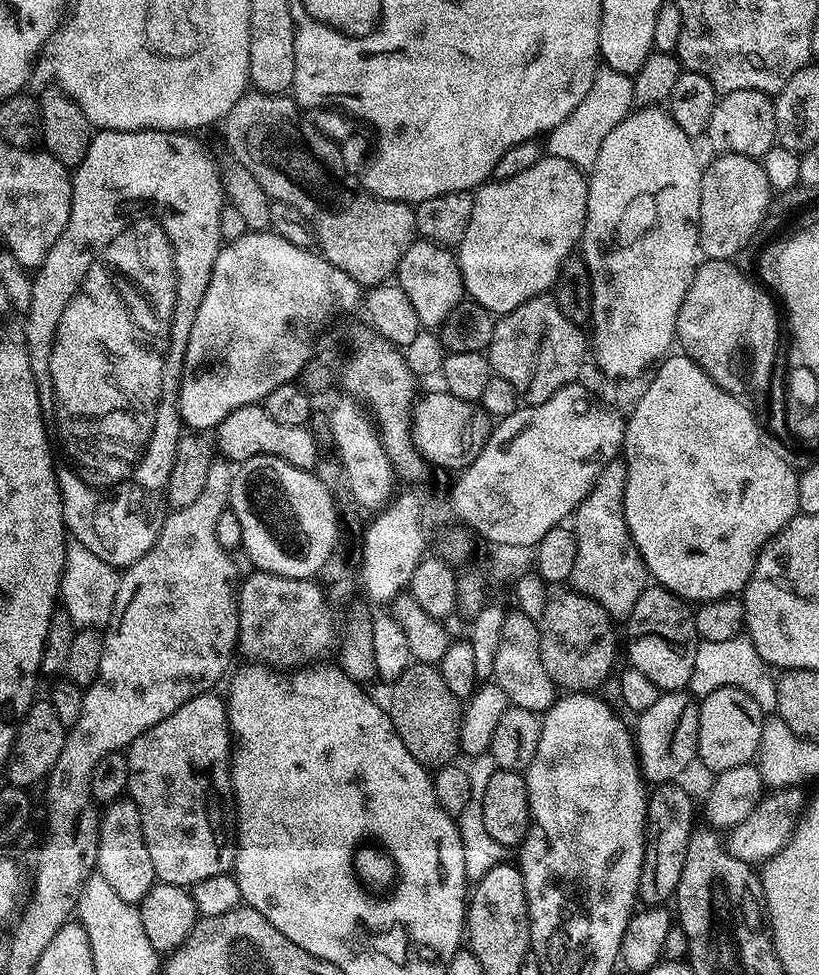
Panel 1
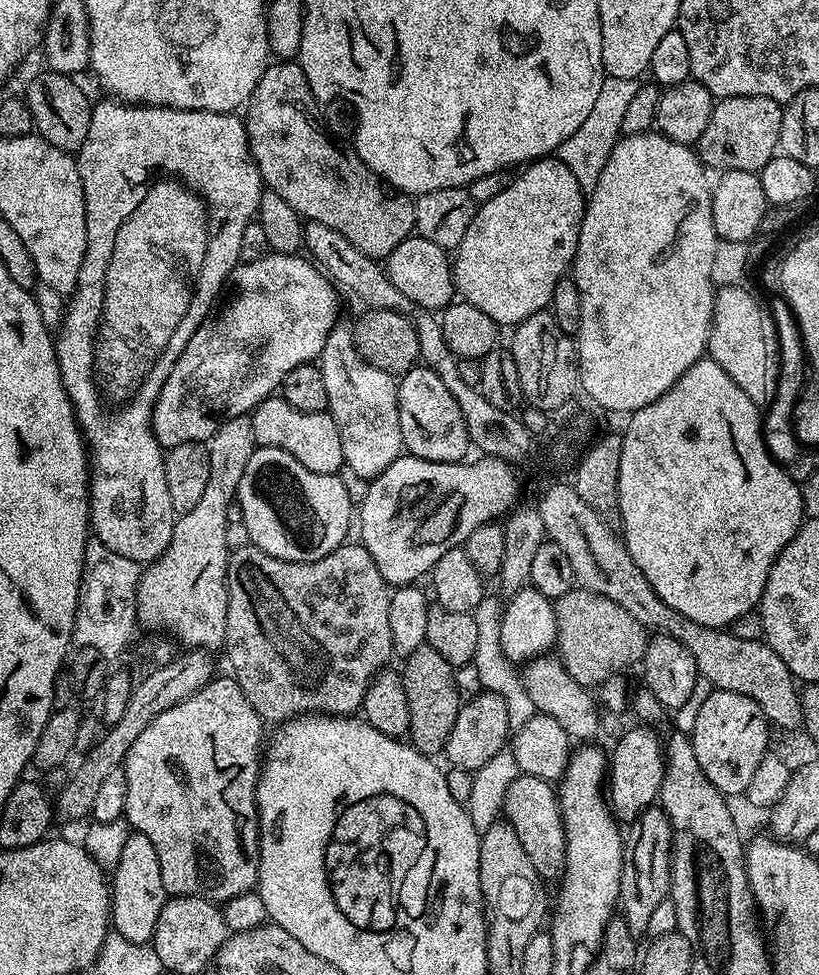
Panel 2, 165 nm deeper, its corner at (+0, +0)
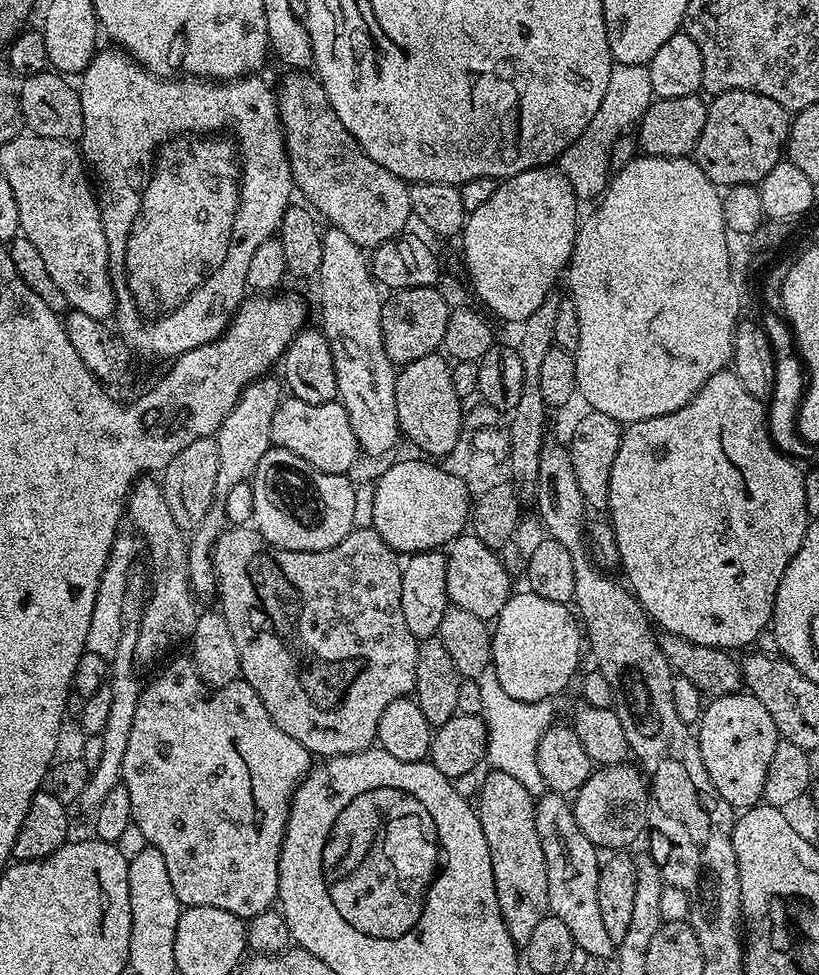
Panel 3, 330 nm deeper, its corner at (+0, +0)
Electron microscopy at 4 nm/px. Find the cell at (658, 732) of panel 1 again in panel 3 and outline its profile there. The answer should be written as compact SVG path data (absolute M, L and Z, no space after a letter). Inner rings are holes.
M635 763L600 766L575 793L571 806L582 834L586 834L586 838L590 838L597 849L624 850L627 844L637 843L635 840L639 838L640 831L648 824L650 788Z

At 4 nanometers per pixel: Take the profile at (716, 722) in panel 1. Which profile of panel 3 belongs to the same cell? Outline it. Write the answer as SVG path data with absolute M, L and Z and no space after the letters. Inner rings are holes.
M744 690L712 698L699 718L698 739L706 774L710 774L710 782L714 782L718 794L722 794L726 802L730 802L733 810L755 808L761 803L768 767L774 758L774 750L781 742L780 731L774 726L774 718L770 718L770 710L766 710L766 706L758 702L758 698Z

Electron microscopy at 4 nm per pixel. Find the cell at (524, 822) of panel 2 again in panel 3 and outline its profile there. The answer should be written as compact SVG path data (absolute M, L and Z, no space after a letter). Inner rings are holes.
M545 791L536 800L536 826L542 842L542 854L546 854L549 913L562 918L562 923L569 928L581 953L609 959L614 952L614 943L602 923L599 910L598 882L602 860L596 857L596 845L586 838L586 834L582 834L572 813L571 803L559 792Z

